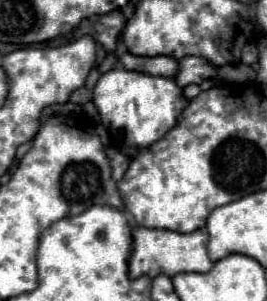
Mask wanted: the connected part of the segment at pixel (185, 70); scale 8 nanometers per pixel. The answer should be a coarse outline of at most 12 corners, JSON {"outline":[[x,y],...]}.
{"outline":[[201,57],[179,61],[175,83],[179,87],[213,77],[217,67]]}

